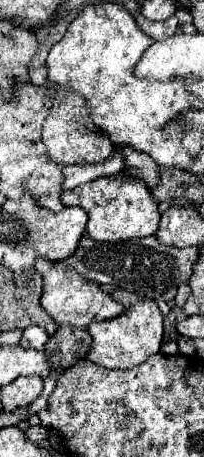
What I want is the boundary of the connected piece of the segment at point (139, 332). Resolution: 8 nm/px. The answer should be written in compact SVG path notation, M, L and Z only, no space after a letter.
M115 289L111 296L125 307L125 313L109 321L93 321L87 331L93 337L89 361L101 363L109 369L131 369L139 363L145 363L147 357L159 353L163 341L163 315L153 299L139 297L125 289Z

